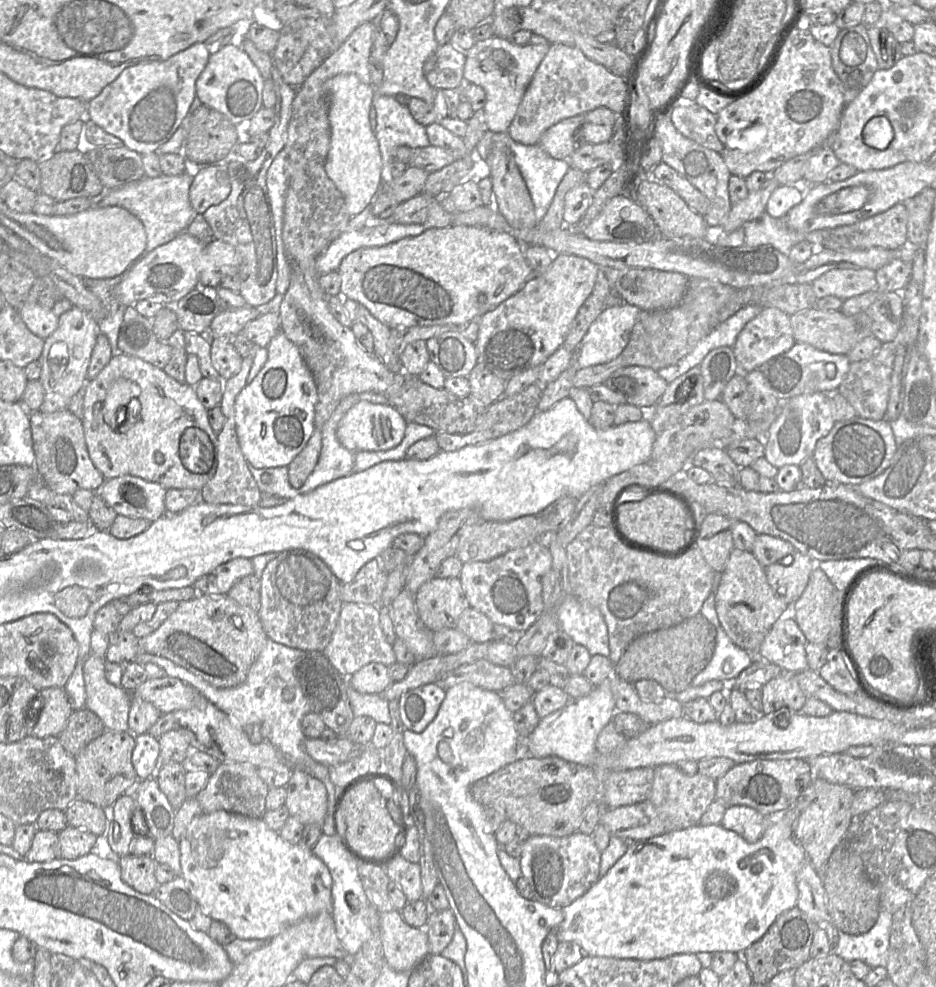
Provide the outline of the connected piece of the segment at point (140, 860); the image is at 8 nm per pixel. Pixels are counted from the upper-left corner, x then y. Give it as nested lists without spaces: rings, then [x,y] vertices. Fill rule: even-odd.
[[[151,855],[141,856],[120,856],[115,857],[118,861],[121,878],[131,888],[142,894],[152,894],[159,885],[155,876],[156,862]]]

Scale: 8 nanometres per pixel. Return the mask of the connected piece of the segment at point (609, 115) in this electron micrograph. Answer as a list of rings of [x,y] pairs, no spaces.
[[[598,107],[585,114],[581,129],[581,140],[586,143],[599,144],[610,141],[614,134],[616,113],[607,107]]]

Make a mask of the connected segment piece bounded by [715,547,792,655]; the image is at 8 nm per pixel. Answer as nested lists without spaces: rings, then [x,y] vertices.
[[[734,547],[730,553],[715,596],[717,616],[728,637],[738,647],[756,655],[773,624],[787,614],[791,606],[779,597],[767,581],[763,567],[750,551]]]

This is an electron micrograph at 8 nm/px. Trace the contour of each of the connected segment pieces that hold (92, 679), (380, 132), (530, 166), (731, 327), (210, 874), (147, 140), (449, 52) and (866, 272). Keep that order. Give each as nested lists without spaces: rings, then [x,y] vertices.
[[[89,654],[84,660],[83,677],[86,688],[85,708],[94,712],[106,730],[128,731],[131,693],[108,682],[106,658]]]
[[[375,91],[372,106],[376,109],[376,128],[375,136],[379,143],[381,152],[383,170],[382,170],[382,186],[388,183],[388,167],[393,159],[393,150],[398,146],[408,146],[411,149],[423,148],[430,146],[426,133],[426,127],[418,123],[412,116],[407,106],[400,104],[395,97],[379,94]]]
[[[488,130],[484,133],[474,151],[474,156],[481,167],[486,167],[487,159],[490,155],[493,143],[495,142],[503,142],[511,150],[532,198],[536,217],[541,221],[551,205],[560,182],[570,169],[569,161],[551,157],[537,144],[522,145],[512,139],[508,131],[495,133]]]
[[[756,302],[743,306],[701,339],[694,349],[676,364],[662,368],[657,372],[670,384],[690,369],[700,366],[710,351],[723,346],[733,348],[743,327],[756,317],[763,308]]]
[[[224,810],[202,813],[187,826],[178,841],[181,877],[198,905],[213,919],[225,923],[236,938],[269,940],[306,917],[332,913],[332,877],[326,864],[312,849],[284,840],[262,818]]]
[[[197,42],[166,60],[128,66],[87,102],[90,120],[141,155],[156,152],[170,139],[186,116],[196,96],[196,80],[204,70],[209,56],[210,52],[204,42]]]
[[[451,43],[438,46],[424,64],[424,75],[428,83],[436,90],[460,89],[465,83],[463,72],[466,52]]]
[[[869,268],[830,270],[816,278],[811,285],[818,299],[835,296],[846,300],[878,290],[876,273]]]

